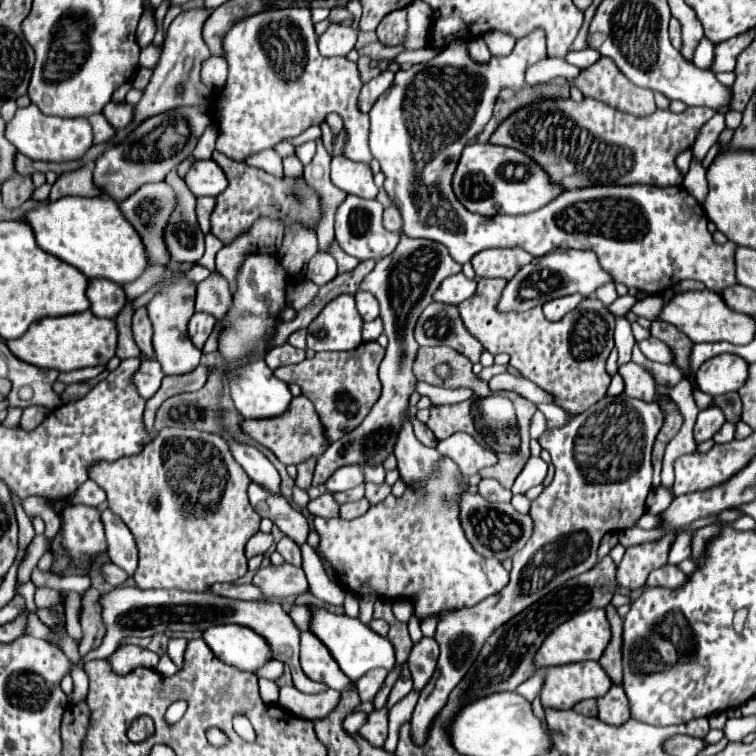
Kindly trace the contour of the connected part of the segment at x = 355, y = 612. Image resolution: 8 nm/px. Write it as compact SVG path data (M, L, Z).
M348 592L344 601L345 614L352 618L359 616L359 597Z

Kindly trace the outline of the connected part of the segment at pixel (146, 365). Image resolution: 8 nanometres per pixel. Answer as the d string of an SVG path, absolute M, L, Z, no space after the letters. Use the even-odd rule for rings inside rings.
M144 359L140 363L140 369L134 373L132 381L134 381L140 397L150 399L158 391L162 377L164 377L164 373L160 369L160 363L156 363L156 359Z

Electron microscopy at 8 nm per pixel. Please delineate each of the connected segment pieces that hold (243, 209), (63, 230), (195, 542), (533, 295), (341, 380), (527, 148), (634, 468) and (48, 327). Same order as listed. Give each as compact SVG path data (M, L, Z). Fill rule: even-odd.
M214 151L212 159L228 177L228 189L216 197L216 209L212 213L212 233L224 243L230 243L236 235L244 233L260 215L280 215L282 219L284 215L292 215L292 219L308 219L308 223L316 227L316 221L320 217L318 195L306 185L304 179L278 179L274 175L268 175L264 169L246 165L244 161L228 159L220 151Z
M106 195L68 197L58 199L56 203L44 203L30 211L24 221L34 227L36 241L46 253L74 265L88 279L104 277L118 285L126 285L136 281L150 265L140 233L136 233L136 229L126 221L118 203Z
M164 427L138 455L118 459L112 467L114 469L102 469L102 463L98 463L90 471L90 479L106 491L108 509L130 527L136 539L140 563L134 581L140 589L204 591L212 583L234 583L246 575L248 559L244 555L244 543L258 531L260 515L248 503L246 491L252 479L232 459L220 435L198 429Z
M556 249L550 251L542 257L536 257L532 263L528 263L524 269L520 269L514 279L508 281L504 295L500 299L500 309L502 311L526 311L536 305L544 305L546 301L552 301L556 297L566 297L566 295L582 295L590 297L600 285L604 283L614 283L612 275L604 271L596 259L594 251L582 251L582 249Z
M362 343L352 351L322 351L312 359L304 359L296 365L284 365L274 371L274 375L286 383L296 383L302 387L302 393L314 403L320 421L326 427L326 435L332 441L340 439L344 433L356 429L372 405L380 397L380 379L378 365L384 357L384 349L376 343Z
M584 97L582 103L574 103L572 99L540 101L510 115L490 141L524 151L552 173L552 179L564 183L566 189L584 187L588 183L680 186L684 178L676 166L676 157L678 153L692 149L702 125L712 119L714 113L716 111L710 107L688 107L684 113L656 109L648 117L634 117L590 97ZM576 129L580 135L586 135L584 141L574 137L578 135Z
M622 393L600 399L564 427L552 429L538 439L540 445L550 451L556 475L532 501L532 537L512 557L510 581L500 593L486 597L474 607L442 613L434 635L440 645L438 669L420 691L418 705L410 719L414 743L424 743L432 719L498 627L564 581L592 569L598 563L596 551L602 535L630 529L644 515L646 495L652 489L650 453L662 419L664 415L660 415L656 403L628 399Z
M88 309L84 313L40 319L32 323L28 333L24 333L20 339L12 339L6 343L14 351L14 355L24 359L26 363L32 363L44 369L74 371L84 367L106 365L116 355L118 329L116 329L116 321L100 319Z

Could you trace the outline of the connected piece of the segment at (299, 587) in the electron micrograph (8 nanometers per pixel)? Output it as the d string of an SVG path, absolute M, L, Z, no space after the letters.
M288 563L278 567L260 567L252 579L252 585L256 585L268 601L284 601L308 593L308 581L302 567L292 567Z

